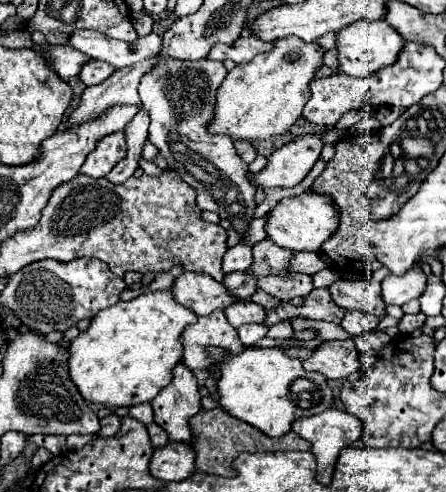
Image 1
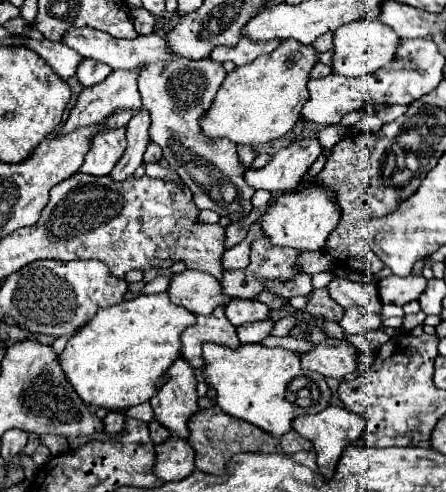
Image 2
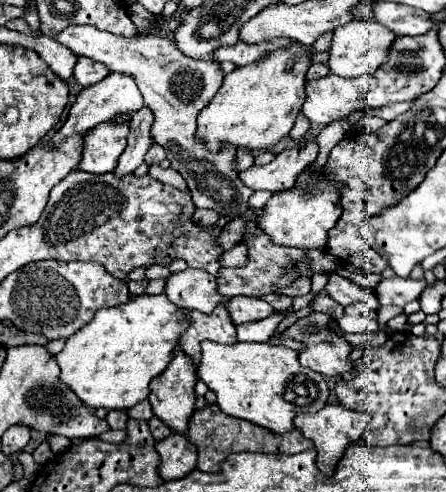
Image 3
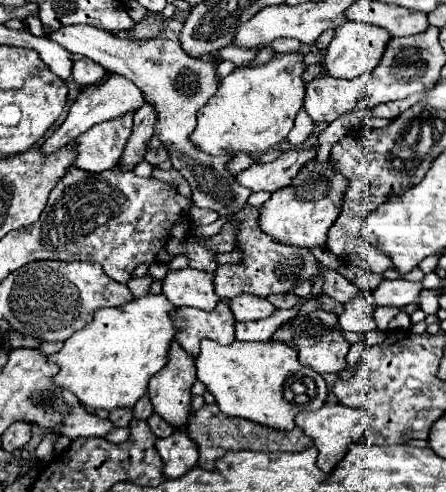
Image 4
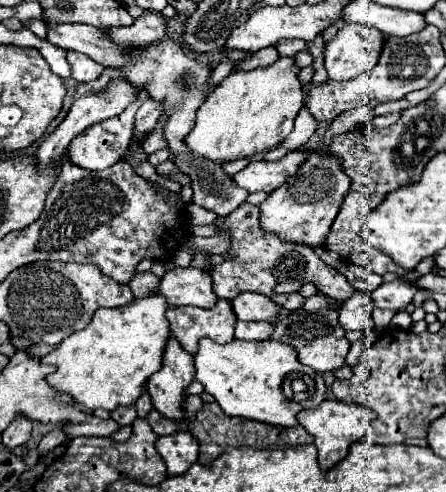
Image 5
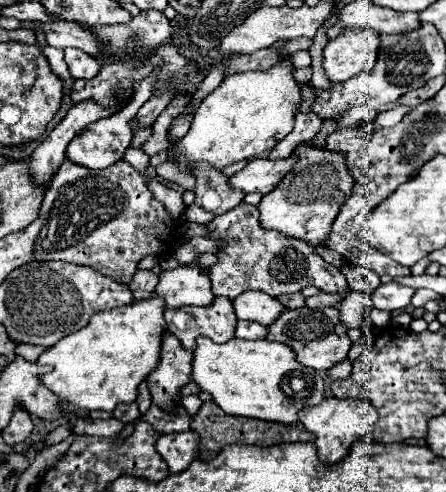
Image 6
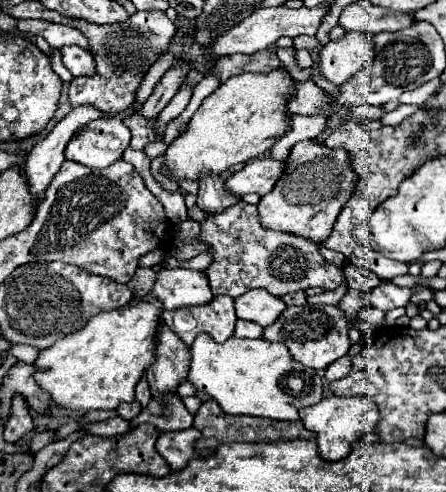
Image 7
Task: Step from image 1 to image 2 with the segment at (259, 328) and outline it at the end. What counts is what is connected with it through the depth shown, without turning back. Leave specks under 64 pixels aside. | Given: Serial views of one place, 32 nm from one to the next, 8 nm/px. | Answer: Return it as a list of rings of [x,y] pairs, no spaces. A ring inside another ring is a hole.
[[[272,320],[242,324],[242,326],[238,328],[238,338],[240,338],[242,344],[258,344],[258,342],[262,342],[262,340],[270,334],[272,326],[274,326]]]

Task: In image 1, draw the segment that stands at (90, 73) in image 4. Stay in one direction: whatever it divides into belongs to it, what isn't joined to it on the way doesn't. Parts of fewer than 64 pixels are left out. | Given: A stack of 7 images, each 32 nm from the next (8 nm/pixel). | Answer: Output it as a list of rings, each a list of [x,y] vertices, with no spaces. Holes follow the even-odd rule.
[[[92,60],[92,62],[88,62],[88,64],[82,68],[80,80],[82,80],[86,86],[94,86],[94,84],[100,84],[100,82],[104,82],[106,78],[110,78],[114,70],[116,70],[116,68],[110,66],[108,62]]]

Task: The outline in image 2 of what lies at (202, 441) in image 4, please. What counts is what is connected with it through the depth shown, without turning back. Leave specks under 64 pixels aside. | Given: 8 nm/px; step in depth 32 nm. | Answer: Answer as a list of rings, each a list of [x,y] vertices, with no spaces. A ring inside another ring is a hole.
[[[220,406],[208,408],[208,410],[198,410],[190,422],[190,446],[196,452],[196,468],[208,474],[224,474],[228,460],[238,454],[238,452],[296,452],[296,450],[312,450],[312,442],[306,438],[298,436],[298,432],[290,430],[288,434],[274,438],[268,436],[264,430],[256,428],[254,424],[248,424],[244,420],[232,418],[230,414],[222,412]]]

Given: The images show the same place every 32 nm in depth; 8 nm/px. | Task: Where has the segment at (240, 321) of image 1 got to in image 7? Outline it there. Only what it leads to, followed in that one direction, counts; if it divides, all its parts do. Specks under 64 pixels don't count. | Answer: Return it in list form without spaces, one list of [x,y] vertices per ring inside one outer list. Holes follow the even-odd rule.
[[[260,288],[260,290],[248,290],[242,296],[238,296],[234,300],[234,308],[238,318],[256,322],[260,326],[270,326],[284,312],[286,304],[280,298]]]

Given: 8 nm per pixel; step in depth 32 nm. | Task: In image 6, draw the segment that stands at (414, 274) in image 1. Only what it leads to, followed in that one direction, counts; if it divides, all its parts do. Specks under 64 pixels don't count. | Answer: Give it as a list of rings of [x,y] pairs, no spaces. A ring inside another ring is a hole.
[[[388,282],[388,284],[380,284],[374,292],[372,292],[372,302],[374,308],[380,310],[404,310],[412,296],[414,296],[414,288],[410,286],[402,286],[398,282]]]

